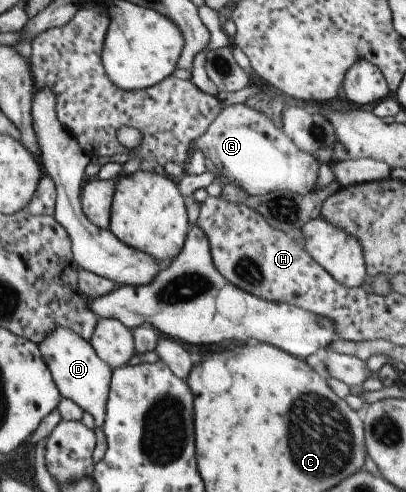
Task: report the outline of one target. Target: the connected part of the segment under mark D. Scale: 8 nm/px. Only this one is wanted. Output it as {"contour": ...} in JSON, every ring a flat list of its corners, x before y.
{"contour":[[66,327,50,331,38,347,61,397,71,399,83,411,90,413,95,421,94,430,103,428,113,369,98,357,89,341]]}

